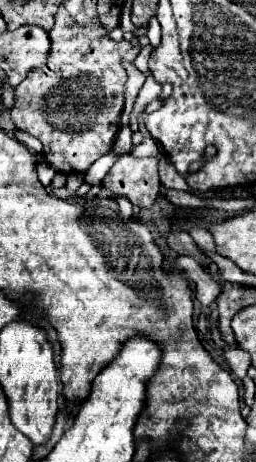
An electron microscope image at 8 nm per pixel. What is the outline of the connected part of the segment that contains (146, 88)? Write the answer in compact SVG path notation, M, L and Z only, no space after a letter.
M149 74L137 96L133 111L131 113L129 127L131 128L132 132L139 130L141 113L151 101L158 98L161 90L162 86L154 80L152 74Z

